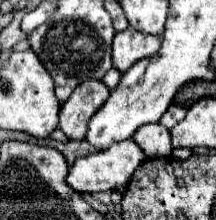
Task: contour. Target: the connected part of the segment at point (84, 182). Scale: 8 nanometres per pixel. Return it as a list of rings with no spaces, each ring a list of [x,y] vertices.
[[[124,140],[124,142],[116,142],[106,150],[100,152],[92,152],[88,156],[78,158],[68,172],[68,184],[76,190],[76,192],[106,192],[106,190],[116,190],[116,186],[126,186],[134,174],[134,170],[144,162],[144,152],[140,150],[140,146],[134,140]]]

